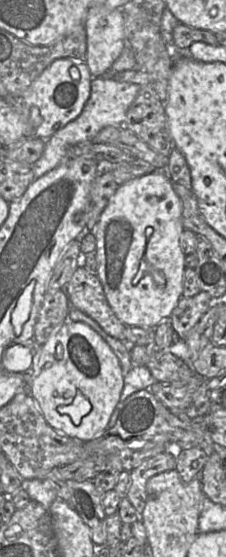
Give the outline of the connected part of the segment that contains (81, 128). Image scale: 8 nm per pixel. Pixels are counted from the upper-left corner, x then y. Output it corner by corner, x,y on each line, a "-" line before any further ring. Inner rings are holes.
113,77
92,78
90,96
80,115
45,140
45,149
42,155
32,165
34,178
43,176
59,166
61,162
65,162
67,160
66,152
70,147
89,143
99,131
106,127
122,125
139,88
140,86
137,84
118,81

